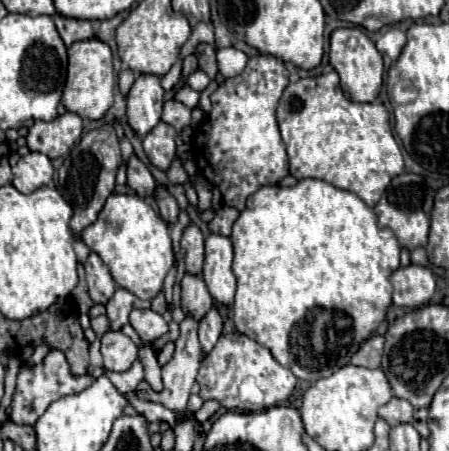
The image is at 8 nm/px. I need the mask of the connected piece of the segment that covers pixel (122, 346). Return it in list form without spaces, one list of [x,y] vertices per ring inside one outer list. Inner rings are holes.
[[[107,331],[101,337],[101,355],[103,365],[109,371],[123,373],[131,367],[131,363],[137,359],[137,345],[123,335],[121,331]]]

